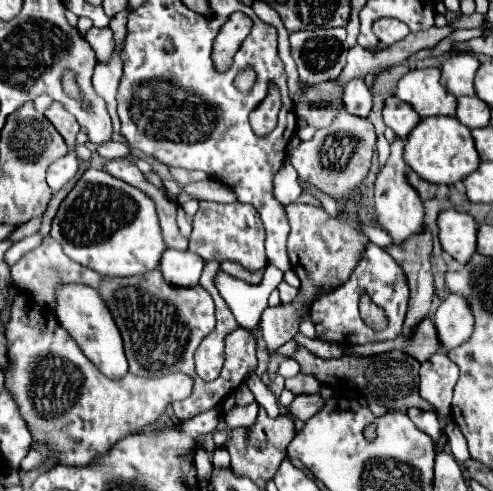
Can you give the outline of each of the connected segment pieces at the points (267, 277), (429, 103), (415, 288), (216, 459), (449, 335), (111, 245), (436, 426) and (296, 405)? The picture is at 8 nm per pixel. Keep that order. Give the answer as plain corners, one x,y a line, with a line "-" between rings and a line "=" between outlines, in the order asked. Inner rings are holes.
268,265
266,273
264,273
264,281
258,285
240,281
224,271
220,271
216,275
214,283
216,283
216,289
220,291
222,299
230,307
232,315
236,317
238,325
252,331
258,325
264,307
268,305
270,293
278,287
278,283
282,279
284,279
284,273
280,269
=
412,69
396,87
396,97
412,105
420,117
432,115
454,115
456,97
448,97
440,85
440,69
=
428,229
420,235
414,235
402,245
388,245
384,247
388,255
396,263
400,263
402,271
408,277
408,287
410,287
410,303
408,303
408,313
404,321
404,335
410,335
412,329
426,317
432,295
434,295
434,279
430,271
430,251
432,251
432,237
=
216,449
212,455
212,464
216,469
230,469
230,455
226,449
=
448,295
434,315
434,327
440,349
452,351
464,343
474,329
474,317
466,299
460,295
=
94,167
84,171
60,203
50,235
72,261
108,277
148,273
158,267
160,255
166,249
154,201
136,187
=
412,407
412,409
408,409
406,413
408,413
408,417
412,419
412,423
414,423
418,429
422,429
424,433
428,433
434,441
438,441
438,437
440,437
440,423
438,423
434,411
424,411
424,409
=
296,395
294,401
288,407
288,413
294,419
310,419
316,411
320,411
320,407
324,405
324,399
320,395

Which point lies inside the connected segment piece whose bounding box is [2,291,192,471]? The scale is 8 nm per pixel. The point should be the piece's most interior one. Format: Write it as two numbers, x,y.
76,415

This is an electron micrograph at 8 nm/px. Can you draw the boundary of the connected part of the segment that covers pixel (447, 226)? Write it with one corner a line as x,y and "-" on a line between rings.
446,209
438,215
438,237
442,249
452,255
458,263
466,263
472,253
476,251
476,221
472,215
456,211
456,209

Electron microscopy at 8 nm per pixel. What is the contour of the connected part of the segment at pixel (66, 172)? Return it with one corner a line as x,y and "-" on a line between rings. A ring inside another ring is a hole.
68,153
66,157
62,157
56,163
52,163
48,167
48,185
50,185
52,193
62,189
62,185
68,183
74,177
76,169
78,169
78,157
76,157
76,153

